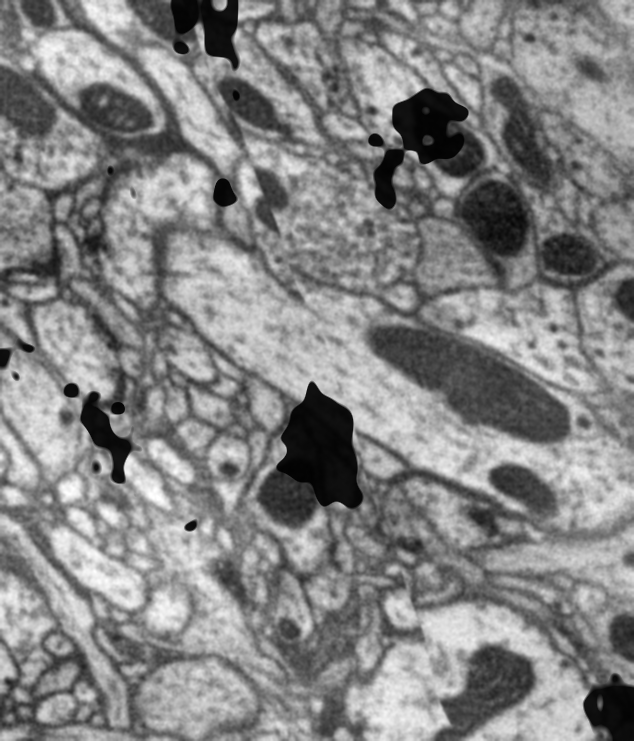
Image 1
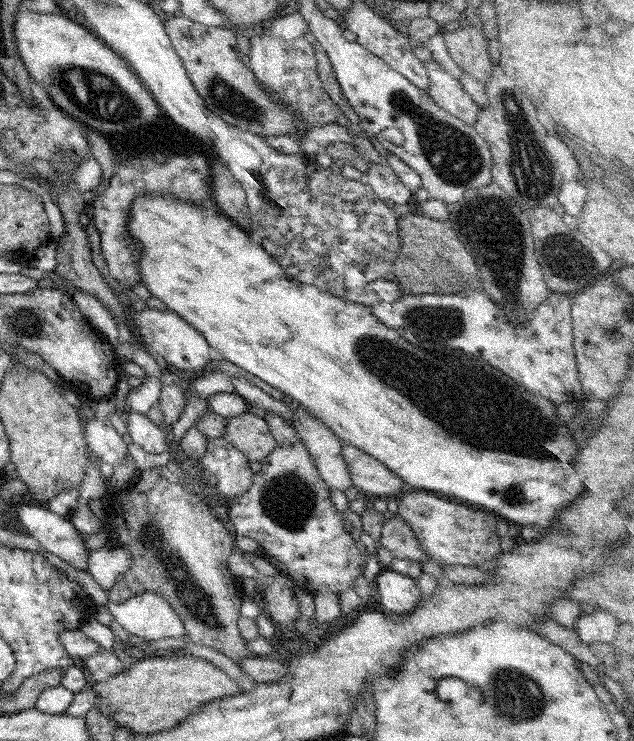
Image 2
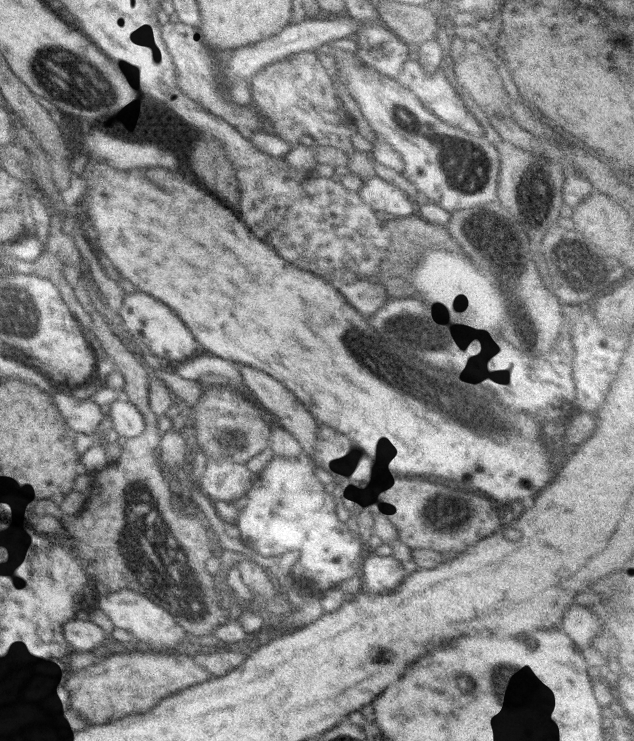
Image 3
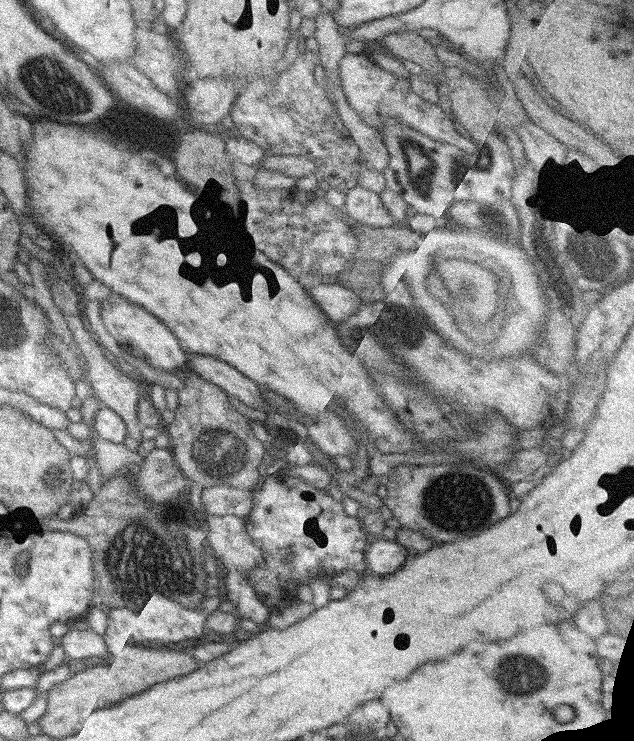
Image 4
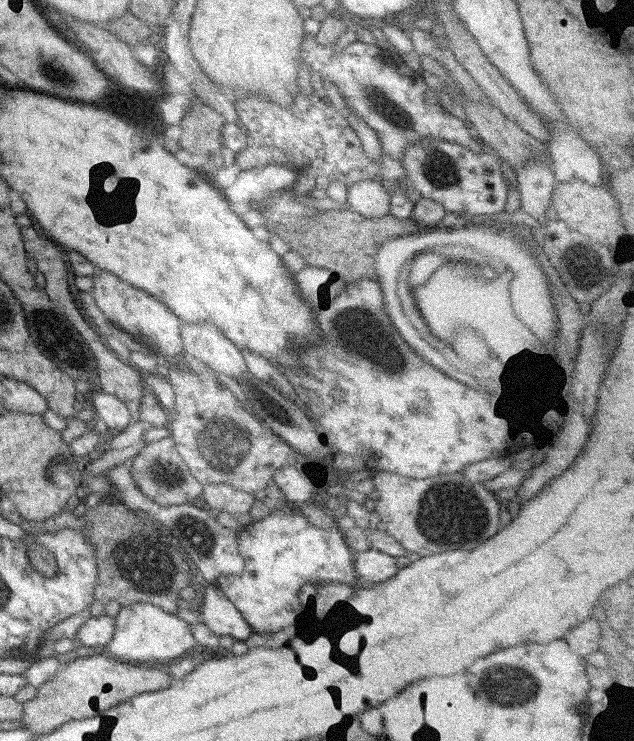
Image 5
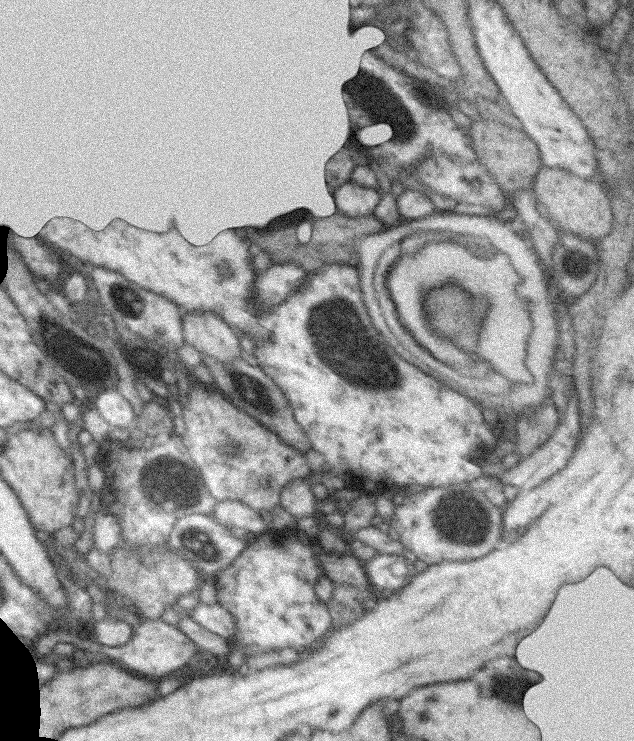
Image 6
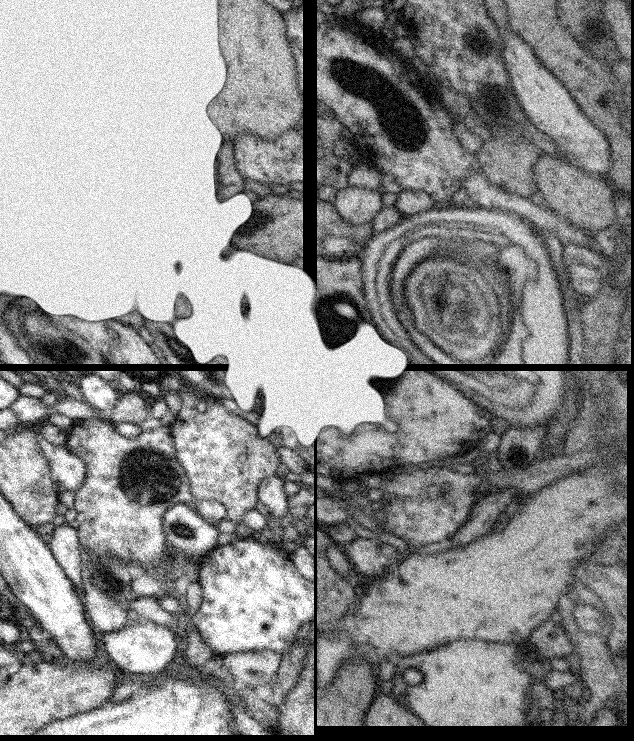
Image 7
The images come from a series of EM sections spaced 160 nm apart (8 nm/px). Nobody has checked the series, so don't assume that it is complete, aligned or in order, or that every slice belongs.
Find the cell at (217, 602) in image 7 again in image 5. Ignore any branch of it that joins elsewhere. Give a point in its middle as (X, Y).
(281, 554)

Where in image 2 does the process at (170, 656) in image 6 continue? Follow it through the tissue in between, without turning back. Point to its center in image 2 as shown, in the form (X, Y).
(147, 615)

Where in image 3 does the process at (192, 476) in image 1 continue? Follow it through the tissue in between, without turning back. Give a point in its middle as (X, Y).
(128, 420)

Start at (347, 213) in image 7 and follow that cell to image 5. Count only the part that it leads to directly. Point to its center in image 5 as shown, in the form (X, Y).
(368, 198)

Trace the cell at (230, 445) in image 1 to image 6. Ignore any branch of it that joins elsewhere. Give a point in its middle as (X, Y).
(233, 514)

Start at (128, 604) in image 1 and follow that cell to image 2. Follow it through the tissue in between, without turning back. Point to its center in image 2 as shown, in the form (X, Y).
(58, 537)

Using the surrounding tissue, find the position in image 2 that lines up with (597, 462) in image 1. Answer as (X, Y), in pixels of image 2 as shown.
(594, 467)

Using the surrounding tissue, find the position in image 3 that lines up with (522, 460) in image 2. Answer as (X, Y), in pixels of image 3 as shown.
(514, 451)

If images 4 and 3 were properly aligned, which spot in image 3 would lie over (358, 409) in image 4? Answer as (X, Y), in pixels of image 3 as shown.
(350, 420)

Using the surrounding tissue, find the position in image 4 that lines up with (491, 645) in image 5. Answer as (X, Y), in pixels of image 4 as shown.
(499, 634)

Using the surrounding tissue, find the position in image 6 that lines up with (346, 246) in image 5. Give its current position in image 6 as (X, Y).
(336, 241)

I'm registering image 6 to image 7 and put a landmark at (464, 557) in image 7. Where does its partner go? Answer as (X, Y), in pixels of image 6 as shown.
(482, 577)

